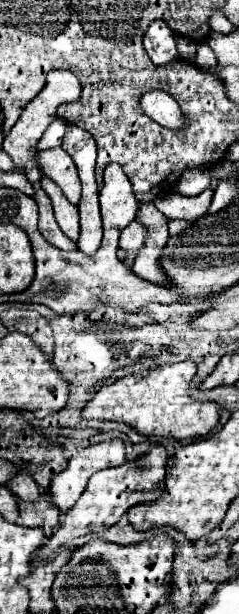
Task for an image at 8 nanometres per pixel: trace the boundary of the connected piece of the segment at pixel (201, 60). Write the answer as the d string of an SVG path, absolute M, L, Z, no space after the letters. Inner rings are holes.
M206 42L198 46L198 52L196 52L196 66L198 66L200 70L210 70L210 72L216 68L214 52L206 46Z

